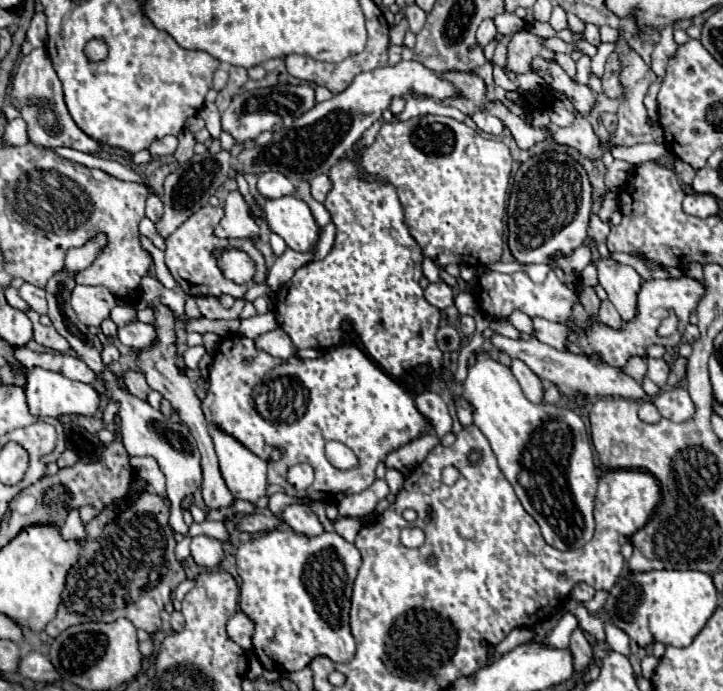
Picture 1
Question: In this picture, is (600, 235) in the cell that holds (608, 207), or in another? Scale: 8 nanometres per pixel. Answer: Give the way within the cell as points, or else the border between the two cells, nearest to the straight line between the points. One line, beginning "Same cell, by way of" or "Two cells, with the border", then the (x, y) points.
Two cells, with the border (602, 195), (602, 205), (600, 205), (600, 209), (598, 209), (598, 217), (600, 218), (600, 221), (610, 224)

